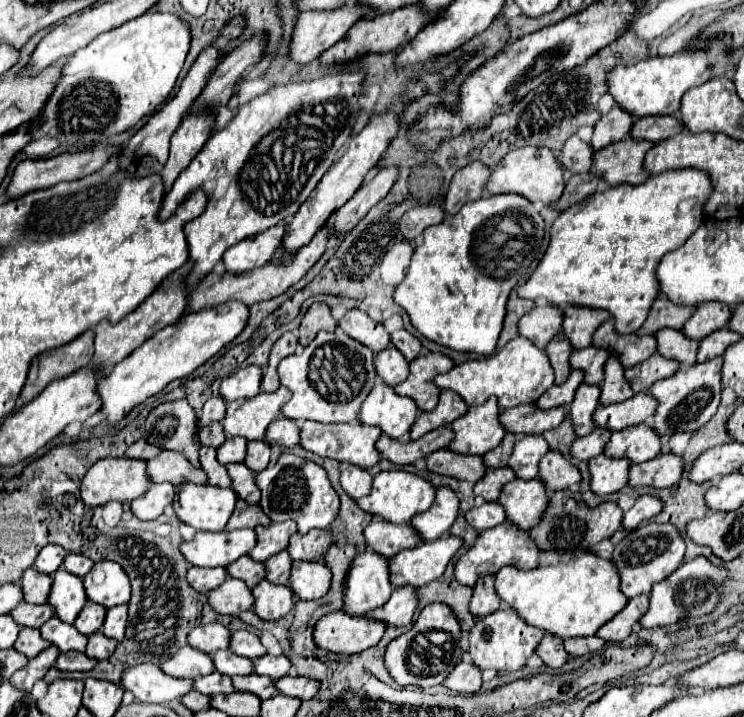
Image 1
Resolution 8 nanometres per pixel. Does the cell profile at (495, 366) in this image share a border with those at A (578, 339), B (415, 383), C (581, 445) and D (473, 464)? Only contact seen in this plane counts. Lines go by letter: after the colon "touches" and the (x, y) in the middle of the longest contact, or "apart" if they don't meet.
A: apart
B: touches (438, 374)
C: apart
D: apart

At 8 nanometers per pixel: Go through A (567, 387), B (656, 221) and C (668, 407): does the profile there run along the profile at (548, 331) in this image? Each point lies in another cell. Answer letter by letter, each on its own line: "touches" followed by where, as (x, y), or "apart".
A: apart
B: touches (553, 306)
C: apart

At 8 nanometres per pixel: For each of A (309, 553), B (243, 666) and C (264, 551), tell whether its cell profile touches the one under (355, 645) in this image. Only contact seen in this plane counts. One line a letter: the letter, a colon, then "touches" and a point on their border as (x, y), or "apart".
A: apart
B: apart
C: apart

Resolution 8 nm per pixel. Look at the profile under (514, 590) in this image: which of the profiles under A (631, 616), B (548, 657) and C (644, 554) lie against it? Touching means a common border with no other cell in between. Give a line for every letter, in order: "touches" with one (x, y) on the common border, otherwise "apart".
A: touches (611, 617)
B: touches (553, 635)
C: touches (618, 580)

